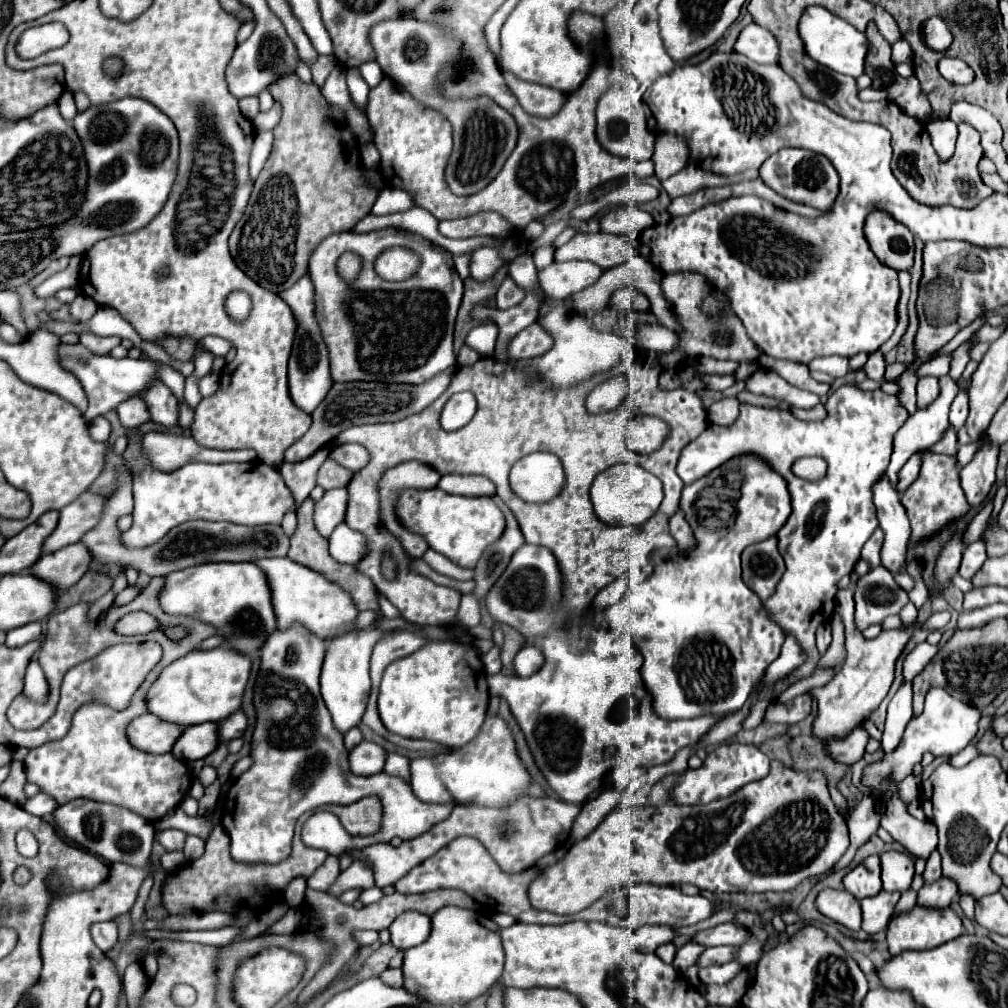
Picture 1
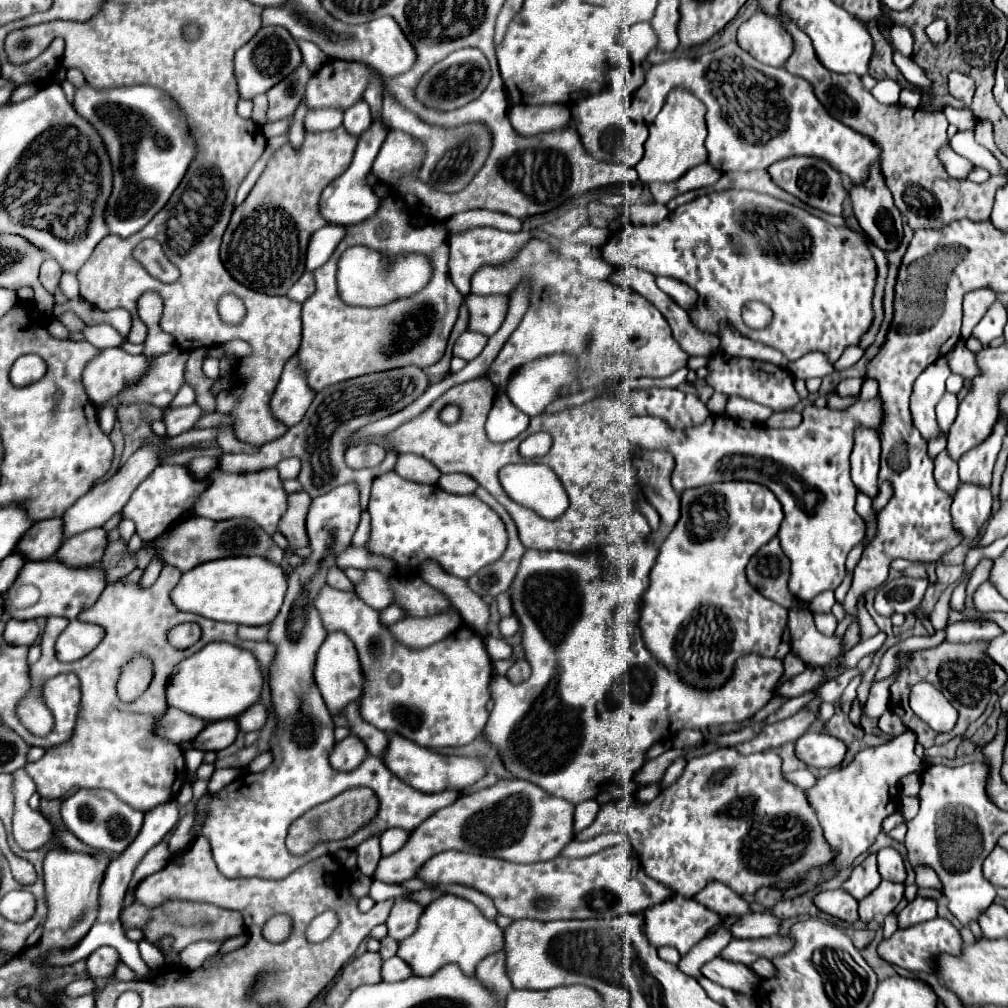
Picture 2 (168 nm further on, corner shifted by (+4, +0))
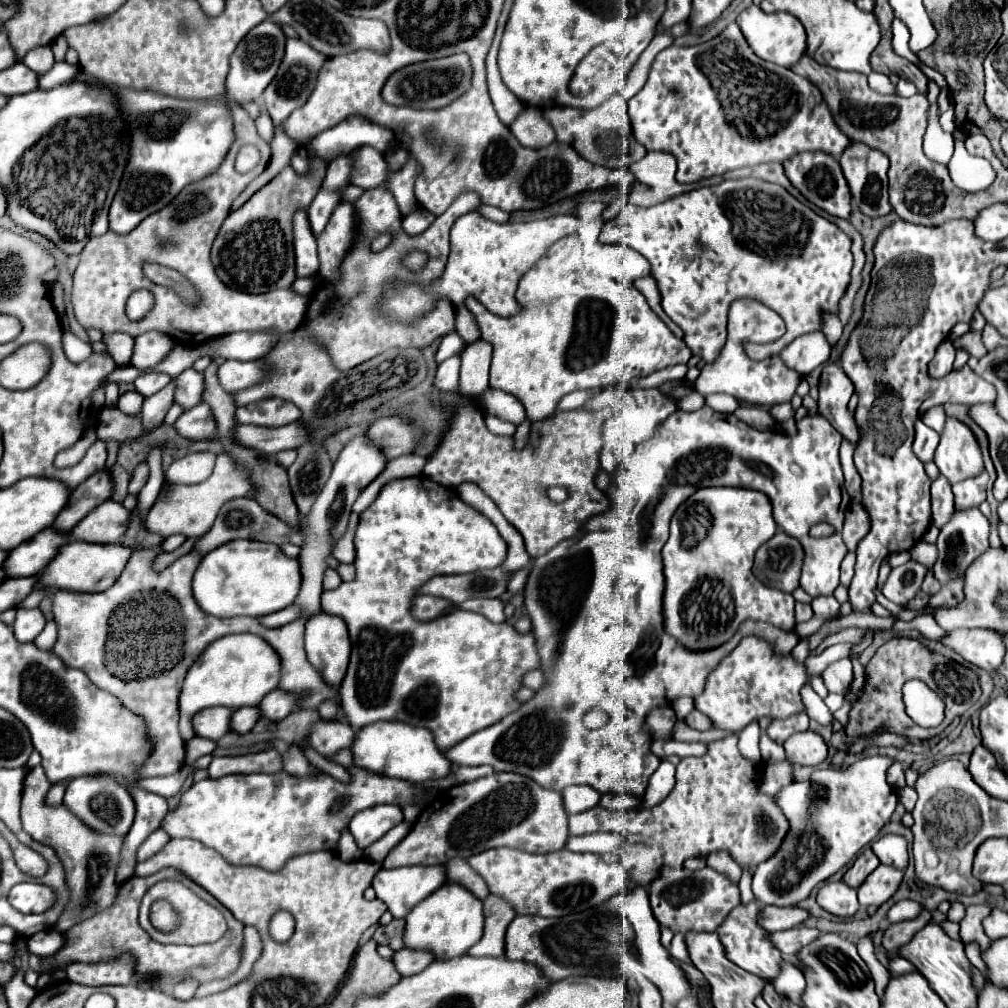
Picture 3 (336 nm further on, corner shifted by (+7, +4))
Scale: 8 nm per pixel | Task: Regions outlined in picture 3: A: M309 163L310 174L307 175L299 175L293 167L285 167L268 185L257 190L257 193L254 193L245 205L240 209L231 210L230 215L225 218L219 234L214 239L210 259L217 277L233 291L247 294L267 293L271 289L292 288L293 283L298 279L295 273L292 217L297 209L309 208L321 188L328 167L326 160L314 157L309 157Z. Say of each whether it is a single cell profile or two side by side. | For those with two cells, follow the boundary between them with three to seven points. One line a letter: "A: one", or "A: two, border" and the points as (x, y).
A: one

